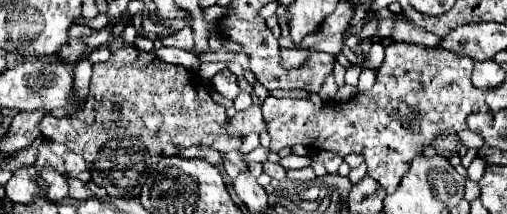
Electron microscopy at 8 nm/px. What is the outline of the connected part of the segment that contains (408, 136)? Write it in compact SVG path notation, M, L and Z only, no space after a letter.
M393 43L385 49L385 61L379 67L377 83L373 85L373 89L353 95L347 103L331 101L321 107L315 107L309 99L277 99L269 95L263 101L263 117L269 125L271 135L269 149L273 153L279 153L283 147L305 145L325 149L341 157L349 153L359 153L367 161L367 173L375 177L387 189L387 193L393 193L399 181L403 179L403 173L407 173L411 159L417 157L423 147L427 147L439 133L463 131L467 129L467 115L491 111L483 99L483 93L471 85L473 63L475 61L467 55L451 51L433 51L413 43Z

